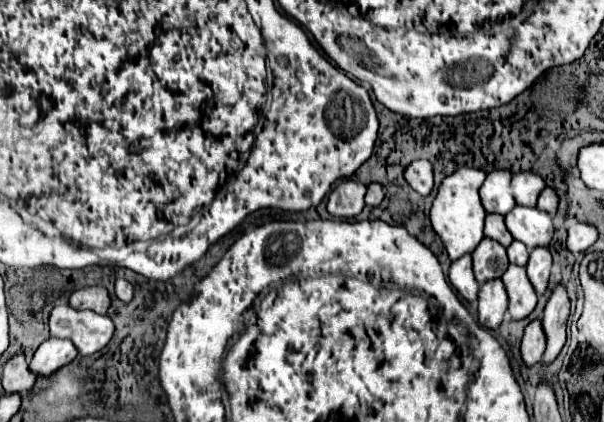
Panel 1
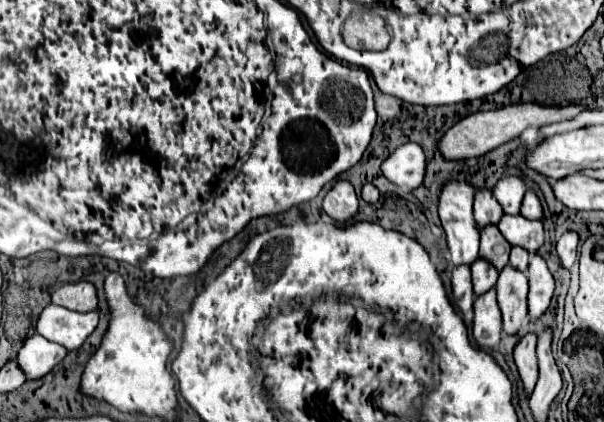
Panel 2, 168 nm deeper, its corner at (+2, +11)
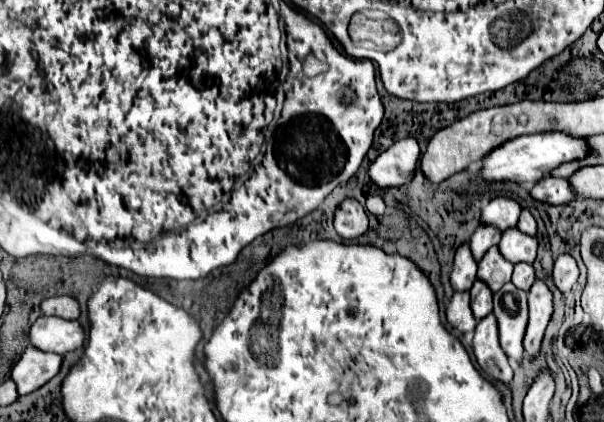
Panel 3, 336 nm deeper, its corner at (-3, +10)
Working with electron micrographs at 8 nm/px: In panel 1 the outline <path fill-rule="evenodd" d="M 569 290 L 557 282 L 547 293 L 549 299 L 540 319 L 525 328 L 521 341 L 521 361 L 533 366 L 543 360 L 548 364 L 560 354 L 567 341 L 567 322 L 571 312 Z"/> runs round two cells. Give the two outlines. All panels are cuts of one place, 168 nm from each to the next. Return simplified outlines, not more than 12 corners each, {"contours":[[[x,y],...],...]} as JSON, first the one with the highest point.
{"contours":[[[559,281],[547,293],[541,317],[547,340],[545,364],[567,341],[571,300]],[[542,318],[525,328],[521,361],[533,366],[543,360],[546,332]]]}

